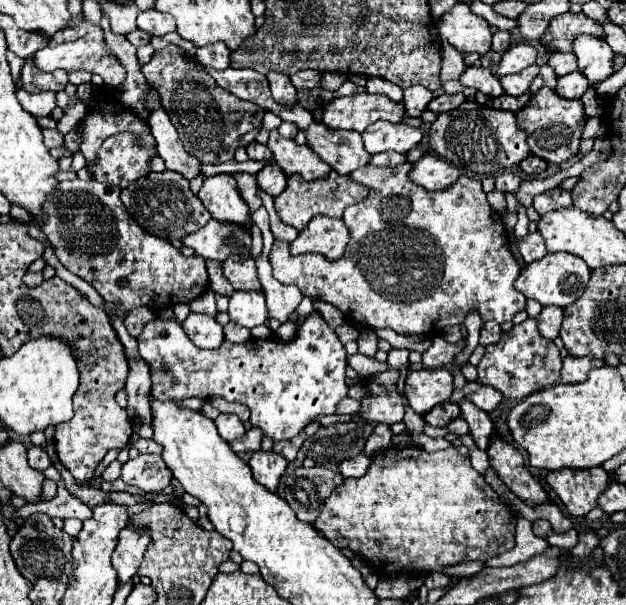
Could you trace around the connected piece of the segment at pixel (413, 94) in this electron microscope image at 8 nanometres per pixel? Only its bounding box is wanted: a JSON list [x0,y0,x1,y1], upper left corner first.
[404,86,432,116]

